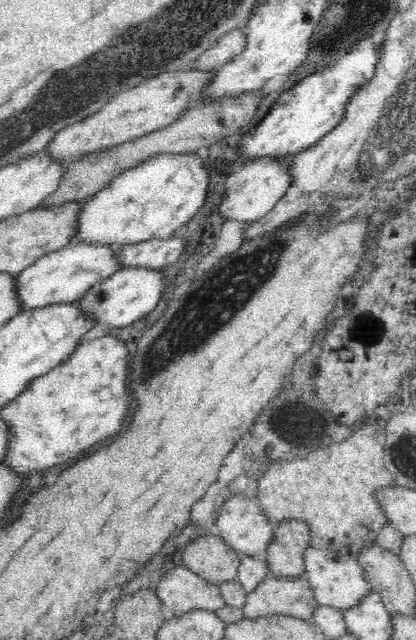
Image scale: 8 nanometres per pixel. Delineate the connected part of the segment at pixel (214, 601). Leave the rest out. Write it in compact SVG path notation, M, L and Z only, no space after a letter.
M177 560L175 567L157 579L154 592L174 615L196 608L214 612L225 604L216 583L207 582Z

